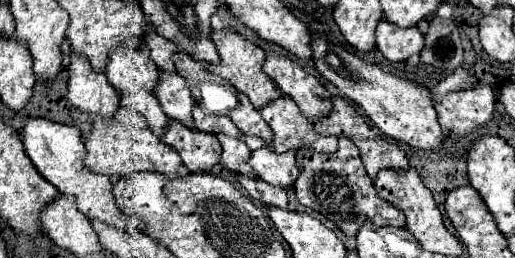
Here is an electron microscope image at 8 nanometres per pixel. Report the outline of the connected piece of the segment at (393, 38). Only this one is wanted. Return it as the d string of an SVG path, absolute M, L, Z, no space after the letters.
M381 20L377 26L377 48L391 62L407 60L413 54L419 54L423 48L423 34L417 26L401 28L389 20Z

